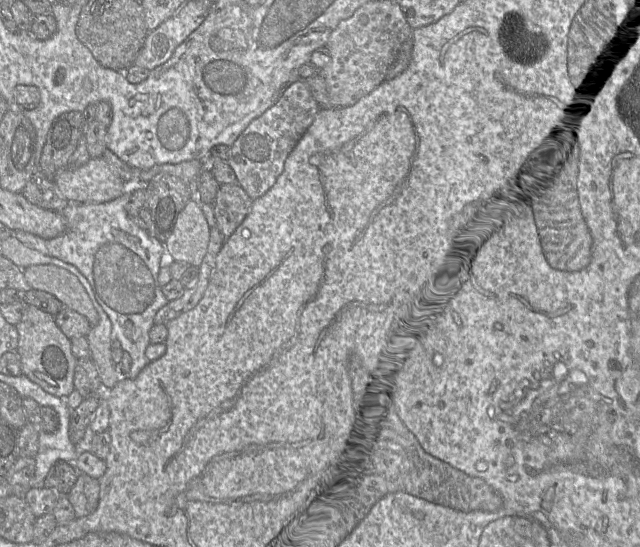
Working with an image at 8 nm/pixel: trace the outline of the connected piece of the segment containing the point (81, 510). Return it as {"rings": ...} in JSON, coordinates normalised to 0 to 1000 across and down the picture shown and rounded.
{"rings":[[[123,865],[117,887],[105,905],[117,932],[119,947],[138,943],[152,931],[155,896],[155,878]]]}

